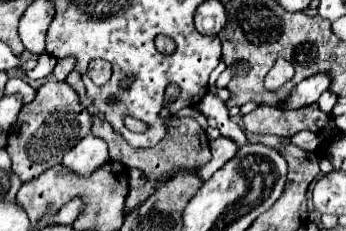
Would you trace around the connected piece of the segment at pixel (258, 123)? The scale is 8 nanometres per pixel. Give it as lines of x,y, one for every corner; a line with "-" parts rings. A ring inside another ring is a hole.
316,104
296,110
276,110
272,106
258,106
244,116
244,126
256,134
276,134
280,138
292,138
300,130
320,132
328,126
330,114
320,112

